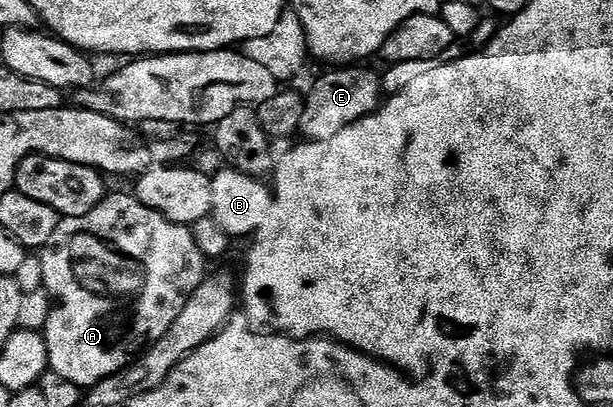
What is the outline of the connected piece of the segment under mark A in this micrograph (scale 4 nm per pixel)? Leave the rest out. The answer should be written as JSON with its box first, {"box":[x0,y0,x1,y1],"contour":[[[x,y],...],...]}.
{"box":[40,192,208,388],"contour":[[[126,192],[126,194],[107,193],[106,198],[100,204],[96,204],[96,208],[92,208],[92,212],[88,212],[84,216],[76,216],[74,219],[78,221],[78,246],[72,242],[70,248],[72,248],[72,252],[78,252],[78,254],[72,254],[72,256],[78,256],[78,286],[76,286],[76,278],[74,278],[74,274],[70,272],[70,266],[68,266],[68,254],[70,254],[68,246],[62,246],[62,244],[66,244],[66,240],[70,236],[70,226],[72,226],[70,218],[62,218],[59,221],[56,232],[52,232],[52,240],[48,240],[48,244],[42,247],[40,251],[43,282],[41,282],[41,285],[53,302],[50,315],[46,321],[44,337],[48,344],[50,370],[64,376],[64,380],[72,380],[72,384],[89,388],[100,384],[100,380],[121,372],[124,367],[130,365],[132,356],[141,355],[152,343],[160,340],[160,336],[164,336],[164,332],[168,332],[168,328],[172,328],[172,324],[176,324],[176,316],[180,316],[180,312],[184,312],[184,304],[188,304],[192,292],[196,292],[196,288],[200,285],[202,279],[206,277],[208,260],[200,252],[200,248],[196,248],[196,240],[192,240],[190,227],[176,224],[172,220],[168,220],[160,212],[140,204],[140,200],[130,192]]]}

